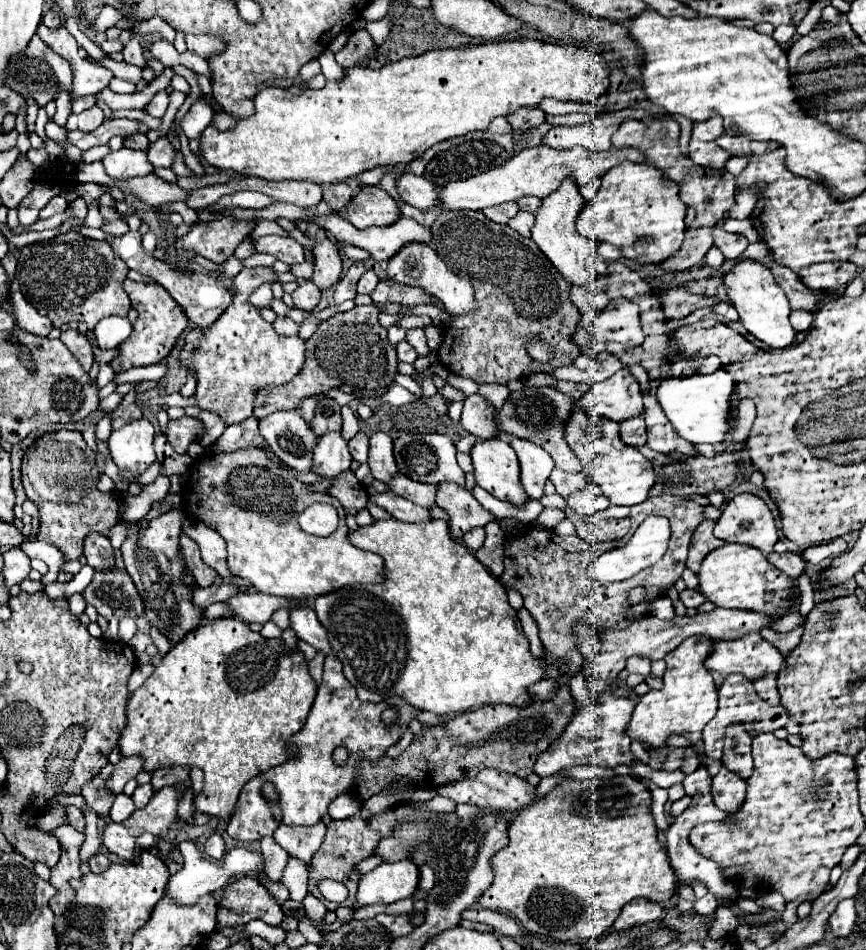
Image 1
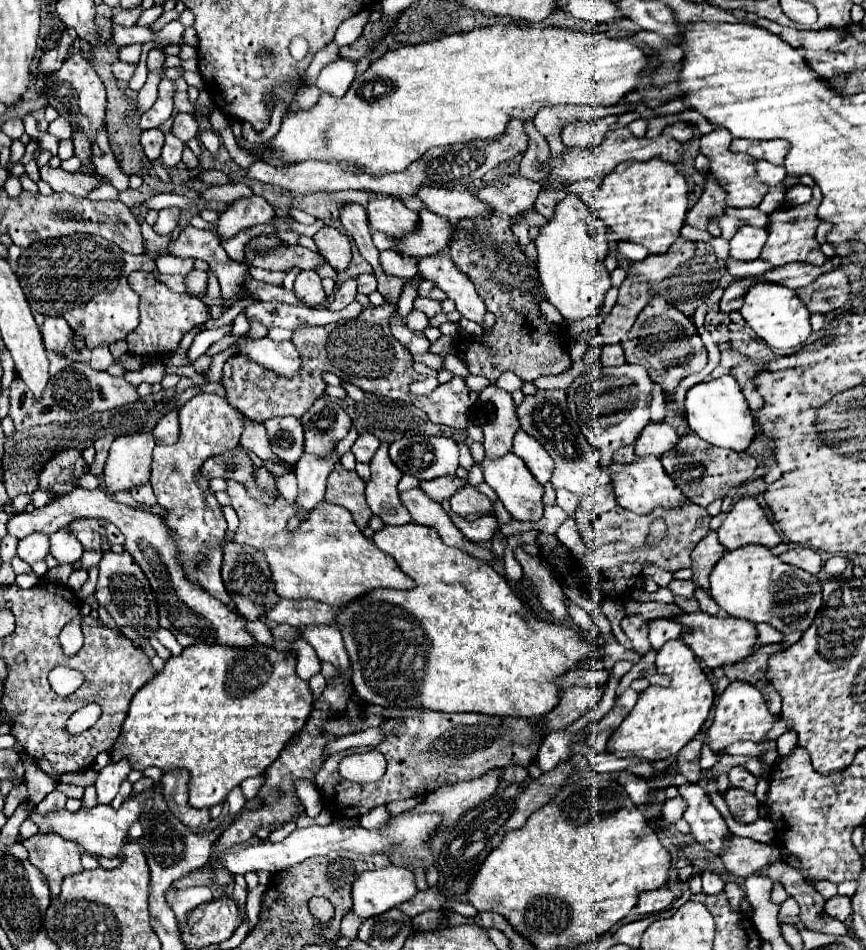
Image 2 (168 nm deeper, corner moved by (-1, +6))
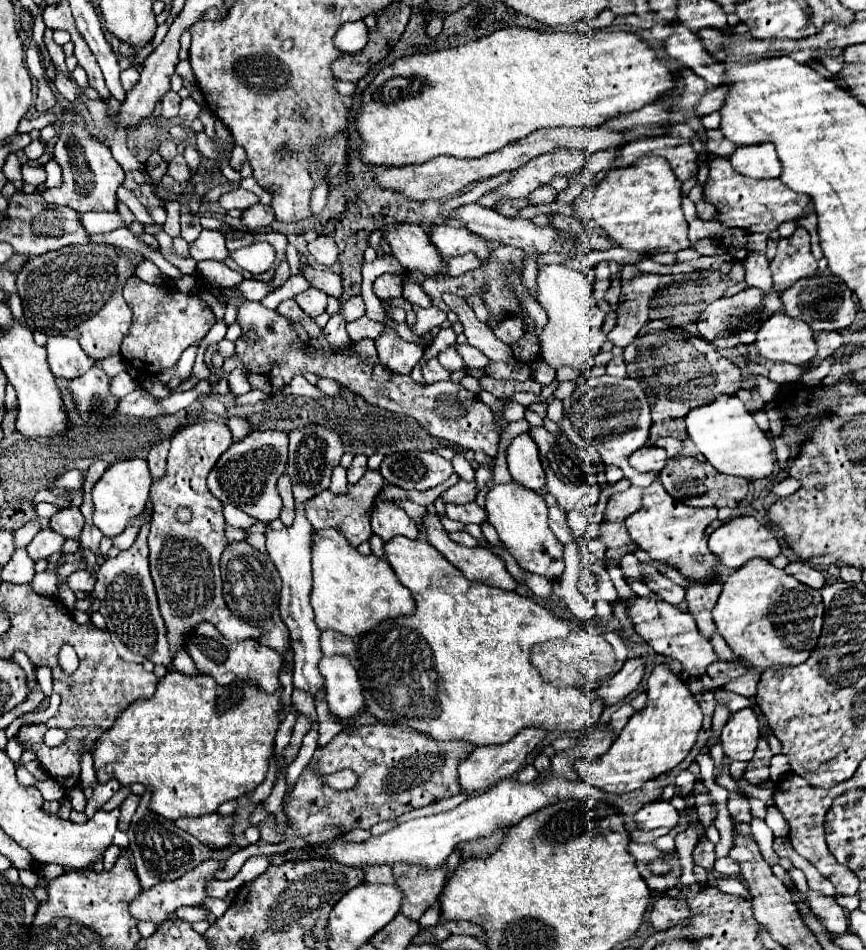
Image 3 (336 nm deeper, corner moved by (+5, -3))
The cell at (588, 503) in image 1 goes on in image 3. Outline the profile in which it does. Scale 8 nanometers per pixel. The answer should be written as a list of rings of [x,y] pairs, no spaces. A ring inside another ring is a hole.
[[[630,487],[622,493],[614,493],[604,509],[604,521],[624,521],[628,513],[634,513],[640,509],[640,487]]]

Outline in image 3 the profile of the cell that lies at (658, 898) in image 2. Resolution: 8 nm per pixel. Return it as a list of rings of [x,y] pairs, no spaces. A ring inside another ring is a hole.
[[[662,897],[654,903],[650,911],[650,923],[656,931],[670,929],[678,923],[686,923],[688,919],[690,919],[690,913],[688,913],[688,905],[684,899]]]

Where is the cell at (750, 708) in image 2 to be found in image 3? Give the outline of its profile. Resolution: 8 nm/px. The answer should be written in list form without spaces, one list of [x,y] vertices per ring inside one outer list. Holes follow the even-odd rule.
[[[746,707],[730,715],[722,729],[722,749],[728,759],[750,761],[760,737],[760,725],[756,713]]]

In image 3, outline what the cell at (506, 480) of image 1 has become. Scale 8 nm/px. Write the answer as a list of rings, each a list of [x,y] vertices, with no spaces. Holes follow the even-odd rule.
[[[516,481],[496,483],[486,493],[486,513],[490,525],[494,525],[494,529],[498,531],[500,541],[506,545],[506,549],[522,569],[542,575],[550,581],[558,579],[564,573],[562,545],[548,529],[548,507],[536,491],[518,485]]]

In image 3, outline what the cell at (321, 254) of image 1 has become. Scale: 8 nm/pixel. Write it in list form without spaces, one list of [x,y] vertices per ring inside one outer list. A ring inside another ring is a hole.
[[[318,235],[314,241],[308,243],[310,255],[324,267],[332,267],[338,263],[338,247],[336,241],[328,235]]]

